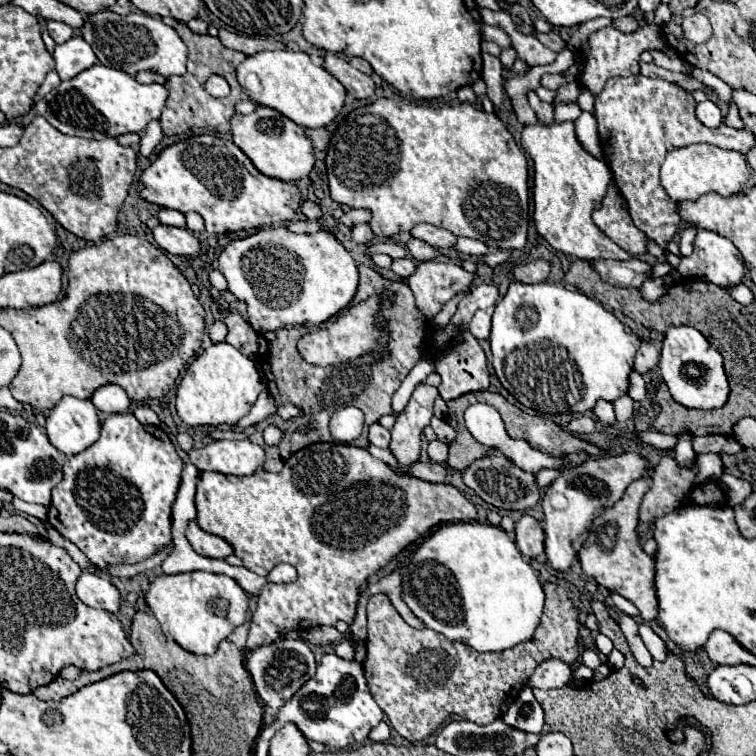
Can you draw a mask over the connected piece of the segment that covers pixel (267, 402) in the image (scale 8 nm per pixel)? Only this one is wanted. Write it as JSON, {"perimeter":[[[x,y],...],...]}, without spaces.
{"perimeter":[[[263,391],[259,397],[257,397],[257,401],[253,403],[253,407],[251,407],[251,411],[241,419],[241,421],[247,421],[247,427],[249,425],[257,425],[257,423],[261,423],[263,419],[267,419],[271,413],[275,413],[277,411],[277,407],[275,407],[275,401],[273,401],[273,397],[271,397],[271,393],[269,391]]]}

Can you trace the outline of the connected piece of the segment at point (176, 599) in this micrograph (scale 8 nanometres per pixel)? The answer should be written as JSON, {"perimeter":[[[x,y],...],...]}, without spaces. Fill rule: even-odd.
{"perimeter":[[[193,571],[179,575],[159,575],[145,593],[145,601],[151,607],[157,621],[169,631],[169,635],[185,649],[195,655],[211,655],[217,645],[227,639],[235,629],[229,615],[237,617],[237,625],[247,619],[249,597],[247,593],[225,575]]]}

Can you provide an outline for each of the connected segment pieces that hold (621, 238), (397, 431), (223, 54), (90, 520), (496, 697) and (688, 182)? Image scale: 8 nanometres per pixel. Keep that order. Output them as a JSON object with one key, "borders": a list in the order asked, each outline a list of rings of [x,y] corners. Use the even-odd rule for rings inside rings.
{"borders":[[[[615,181],[607,189],[607,195],[601,201],[601,207],[593,211],[593,223],[613,239],[621,249],[625,249],[631,257],[639,257],[647,253],[647,235],[635,227],[625,197],[619,193]]],[[[419,383],[407,403],[407,407],[397,415],[395,427],[391,429],[389,449],[395,453],[399,465],[397,471],[407,473],[407,467],[419,461],[421,433],[433,417],[433,401],[437,397],[437,387]]],[[[179,23],[175,27],[175,31],[179,33],[179,37],[183,39],[183,43],[187,47],[191,47],[191,59],[189,59],[189,71],[183,76],[171,76],[164,77],[158,73],[150,71],[141,71],[136,74],[136,79],[140,83],[159,83],[165,85],[169,89],[169,99],[167,99],[167,107],[159,119],[161,127],[163,127],[163,133],[167,137],[171,135],[179,135],[183,133],[185,129],[193,129],[193,127],[199,127],[199,129],[213,129],[217,133],[229,133],[231,127],[229,127],[229,121],[235,113],[235,105],[243,99],[247,99],[247,95],[239,89],[239,83],[235,79],[235,69],[237,65],[247,57],[239,51],[233,51],[233,49],[227,49],[221,45],[221,41],[217,37],[211,37],[211,35],[197,35],[193,33],[185,23]],[[209,75],[221,75],[227,79],[227,83],[231,85],[231,93],[223,99],[215,99],[211,97],[207,91],[205,91],[205,81]]],[[[115,413],[103,421],[101,437],[83,453],[69,457],[63,467],[63,481],[53,489],[51,509],[57,511],[57,531],[73,541],[91,563],[105,567],[109,563],[127,563],[147,559],[167,543],[167,525],[171,525],[171,505],[181,483],[185,463],[179,459],[171,439],[161,427],[147,429],[131,413]]],[[[545,583],[545,609],[541,623],[533,635],[533,639],[515,645],[513,649],[505,649],[499,653],[477,653],[475,649],[449,641],[437,631],[431,629],[413,629],[409,627],[403,617],[397,613],[397,609],[391,605],[391,601],[385,595],[373,595],[367,603],[367,617],[369,617],[369,635],[367,635],[367,657],[363,661],[365,679],[371,689],[371,695],[375,697],[377,705],[385,711],[389,717],[393,729],[409,739],[409,741],[423,741],[427,739],[451,713],[469,719],[477,725],[493,723],[497,717],[503,715],[505,707],[521,693],[521,689],[527,685],[529,677],[533,675],[535,667],[549,659],[561,659],[569,665],[573,665],[579,657],[577,649],[577,631],[579,631],[579,611],[567,597],[567,591],[561,585]]],[[[697,143],[697,145],[673,149],[667,153],[661,165],[661,185],[669,195],[669,199],[673,199],[675,203],[697,199],[703,193],[711,193],[711,191],[719,195],[741,193],[747,179],[749,179],[749,169],[747,169],[745,155],[735,151],[725,151],[709,143]]]]}

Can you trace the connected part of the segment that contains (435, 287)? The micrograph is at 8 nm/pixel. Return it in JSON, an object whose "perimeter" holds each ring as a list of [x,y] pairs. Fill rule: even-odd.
{"perimeter":[[[423,261],[417,271],[409,277],[409,287],[415,295],[417,307],[425,317],[433,317],[441,307],[471,287],[475,275],[465,271],[461,265],[443,261]]]}

